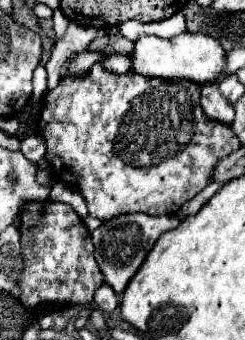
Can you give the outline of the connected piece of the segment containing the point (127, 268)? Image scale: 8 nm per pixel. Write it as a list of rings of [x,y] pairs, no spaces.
[[[121,214],[103,222],[91,236],[95,244],[95,260],[105,276],[105,282],[115,290],[115,294],[123,294],[129,280],[141,268],[147,252],[153,248],[157,238],[173,230],[179,224],[177,216],[149,216],[149,214]]]

